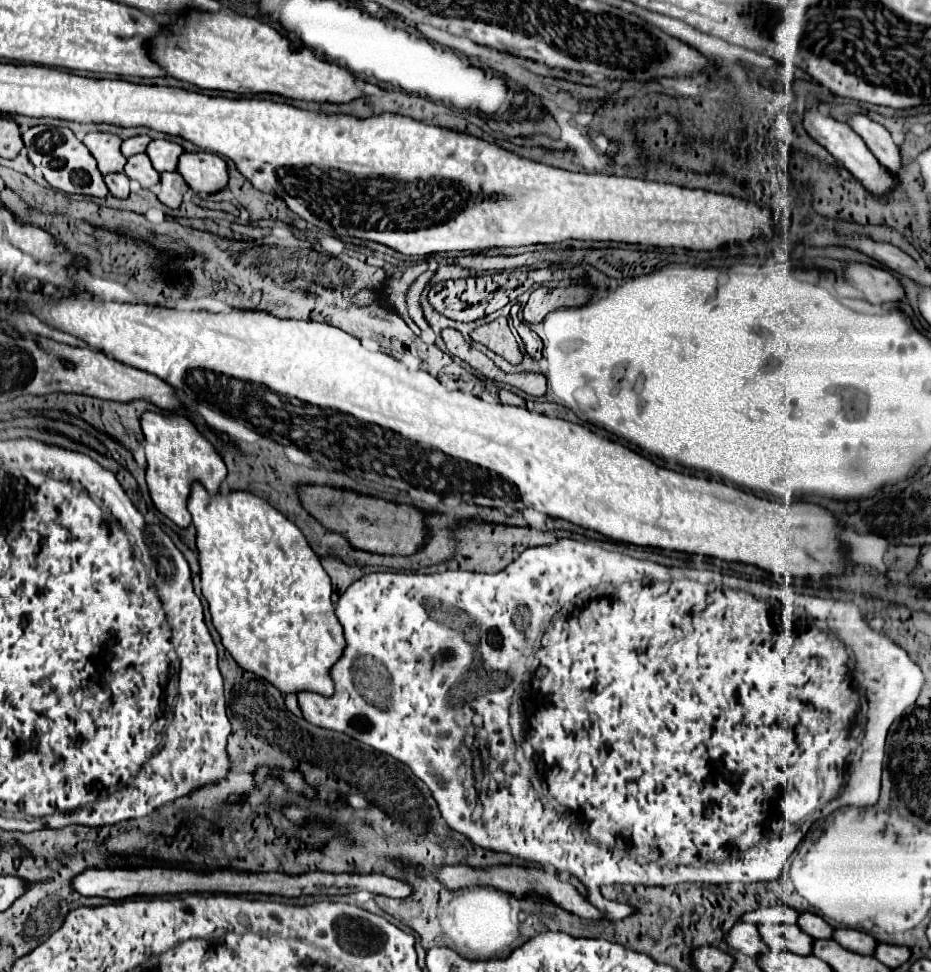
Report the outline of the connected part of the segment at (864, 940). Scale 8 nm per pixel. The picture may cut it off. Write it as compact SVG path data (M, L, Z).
M835 928L833 940L837 940L837 944L841 944L843 948L857 952L857 954L873 954L873 950L877 946L873 936L853 930L853 928Z

